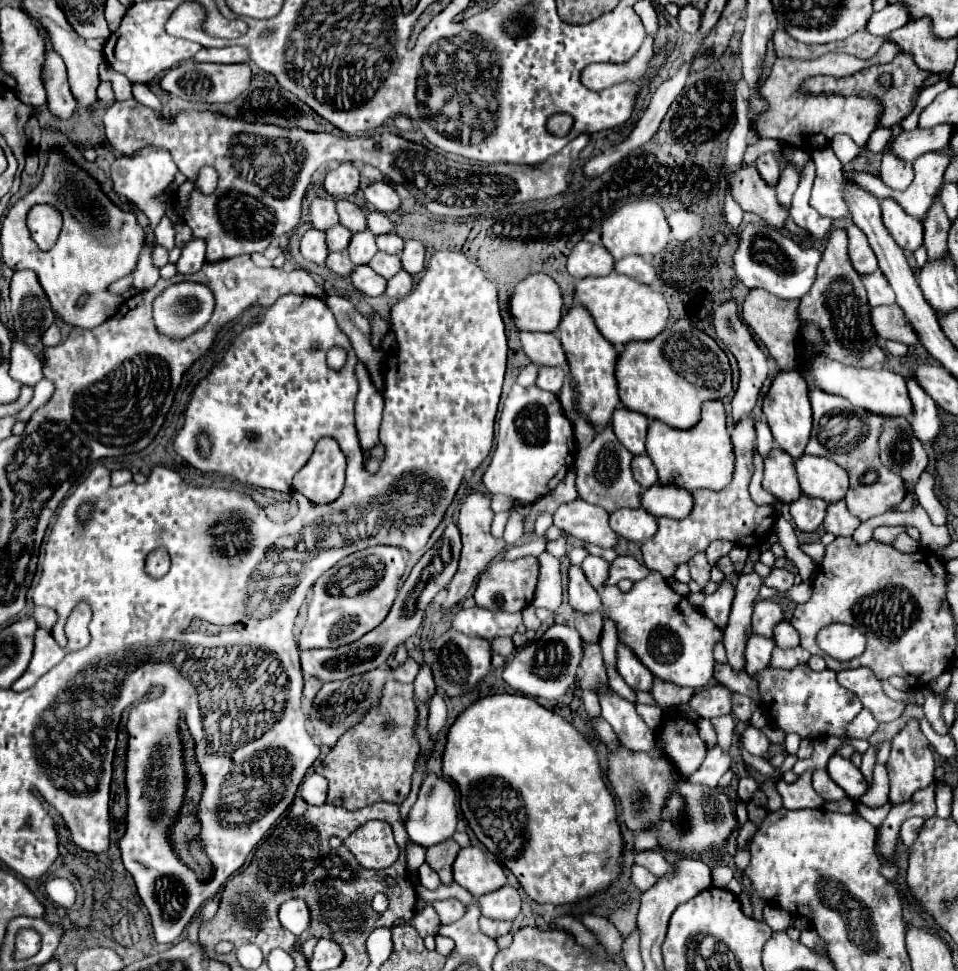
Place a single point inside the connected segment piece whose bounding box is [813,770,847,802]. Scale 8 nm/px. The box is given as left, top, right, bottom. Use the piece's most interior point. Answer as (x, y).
(824, 786)

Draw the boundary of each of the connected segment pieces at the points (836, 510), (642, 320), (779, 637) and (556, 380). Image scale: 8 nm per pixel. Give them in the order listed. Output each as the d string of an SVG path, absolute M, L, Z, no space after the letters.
M839 500L839 502L827 504L827 516L823 520L823 526L827 532L835 536L851 536L859 526L859 518L849 514L845 500Z
M611 272L603 278L579 280L575 284L575 302L593 316L595 326L611 344L625 344L629 340L651 340L667 326L669 318L669 308L661 292L655 292L647 284L641 284L617 272Z
M781 620L781 622L775 626L773 640L775 640L775 646L785 648L785 650L787 650L787 648L795 648L795 646L799 646L797 632L793 630L793 626L791 626L787 620Z
M541 366L539 368L539 378L537 378L537 386L541 390L547 392L559 392L565 380L565 370L563 368L549 368L549 366Z

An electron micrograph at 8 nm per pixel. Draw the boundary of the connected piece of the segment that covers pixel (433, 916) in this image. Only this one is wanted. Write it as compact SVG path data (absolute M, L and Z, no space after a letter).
M427 906L427 910L417 910L413 920L411 920L411 926L417 930L417 934L421 938L435 936L437 930L439 930L439 924L441 924L439 916L437 916L437 912L431 906Z

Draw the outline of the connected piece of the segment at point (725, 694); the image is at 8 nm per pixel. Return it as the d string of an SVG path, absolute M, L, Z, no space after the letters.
M717 684L696 692L689 704L701 718L715 718L715 716L731 714L733 692L729 688Z

